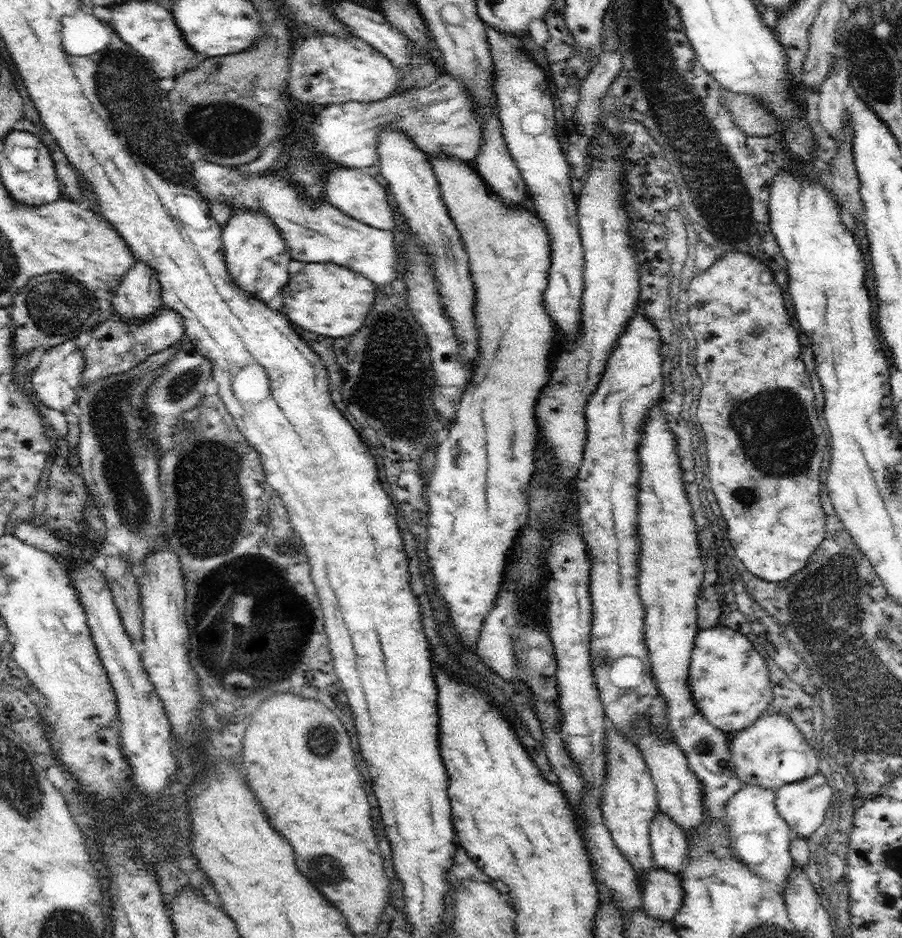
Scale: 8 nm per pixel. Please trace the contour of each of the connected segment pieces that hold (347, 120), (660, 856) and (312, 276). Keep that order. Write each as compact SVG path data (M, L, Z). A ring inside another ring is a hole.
M446 72L438 75L428 86L400 91L378 102L348 101L320 107L315 127L309 132L313 140L313 154L332 165L364 171L373 164L379 164L379 132L390 123L396 123L429 156L429 160L445 152L472 163L484 140L483 118L476 110L478 104L474 101L467 86Z
M659 811L650 823L652 858L660 868L672 874L680 875L688 863L687 836L683 830Z
M306 264L298 270L298 284L296 274L290 278L290 282L284 286L282 302L284 310L290 322L302 326L304 330L330 336L330 338L342 338L354 334L358 328L364 326L364 320L372 308L372 302L376 300L376 286L338 264Z

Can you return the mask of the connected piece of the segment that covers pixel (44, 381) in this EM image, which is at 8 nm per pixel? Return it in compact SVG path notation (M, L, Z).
M76 339L45 350L40 366L33 370L30 378L38 401L48 408L65 413L77 401L76 388L81 385L85 366L83 350L76 346Z

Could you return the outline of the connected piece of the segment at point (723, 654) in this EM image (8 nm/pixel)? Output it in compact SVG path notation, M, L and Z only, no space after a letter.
M715 626L698 632L691 652L688 680L692 700L698 710L712 726L726 733L748 728L760 715L771 708L773 687L769 679L769 668L766 668L764 658L754 650L752 642L746 636L730 628L716 628Z

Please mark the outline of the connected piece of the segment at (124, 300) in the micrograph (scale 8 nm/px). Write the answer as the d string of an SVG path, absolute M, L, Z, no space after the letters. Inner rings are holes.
M135 258L132 268L113 292L114 315L126 324L144 324L163 307L162 293L156 271Z

